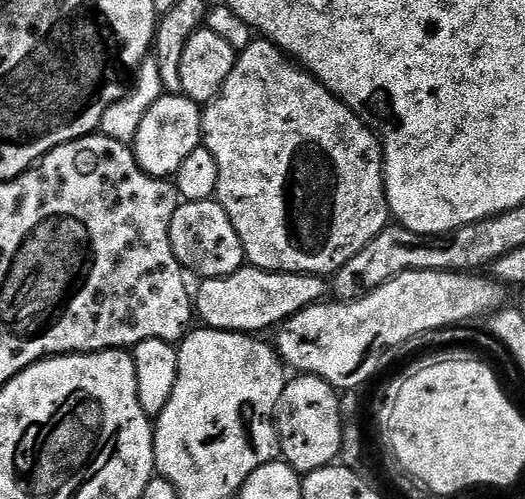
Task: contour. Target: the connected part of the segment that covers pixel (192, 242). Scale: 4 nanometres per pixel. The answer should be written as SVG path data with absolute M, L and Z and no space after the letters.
M204 199L194 203L182 202L171 217L171 249L186 272L194 271L201 279L227 277L241 267L246 266L245 250L231 225L231 217L213 199Z

